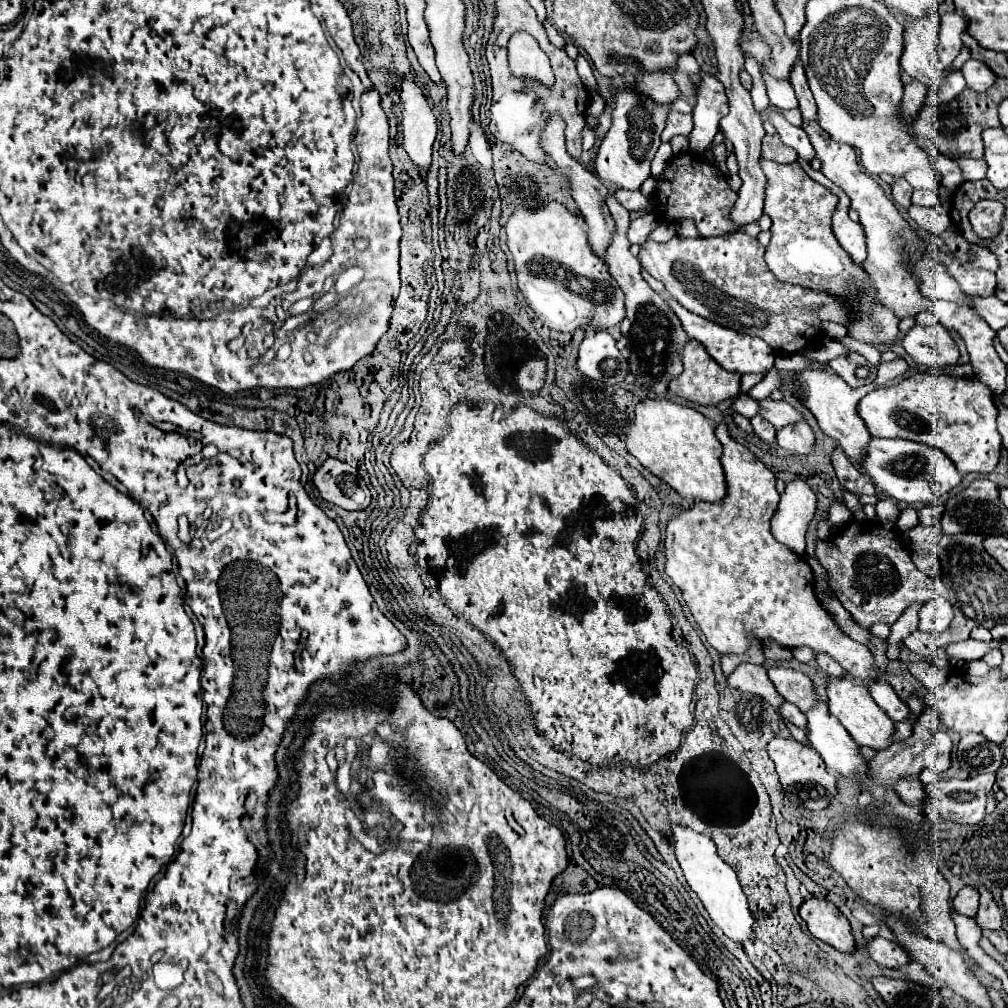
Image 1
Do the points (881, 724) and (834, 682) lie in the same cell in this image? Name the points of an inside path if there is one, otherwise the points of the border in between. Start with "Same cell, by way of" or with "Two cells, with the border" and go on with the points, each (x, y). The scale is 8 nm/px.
Same cell, by way of (880, 718), (859, 709)

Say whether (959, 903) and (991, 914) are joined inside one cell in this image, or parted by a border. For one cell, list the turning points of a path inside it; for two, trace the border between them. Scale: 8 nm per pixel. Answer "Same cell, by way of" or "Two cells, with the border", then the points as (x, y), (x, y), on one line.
Two cells, with the border (974, 918), (975, 915), (977, 915), (977, 911), (979, 910), (980, 905), (980, 893), (978, 889)

